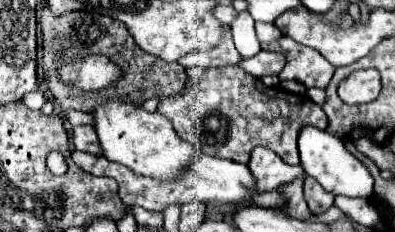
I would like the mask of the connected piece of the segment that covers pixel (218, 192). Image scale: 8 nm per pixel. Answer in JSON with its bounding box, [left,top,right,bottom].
[73,150,257,212]

